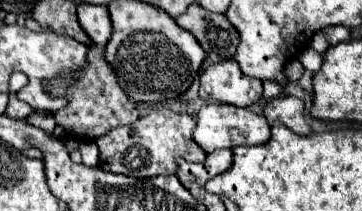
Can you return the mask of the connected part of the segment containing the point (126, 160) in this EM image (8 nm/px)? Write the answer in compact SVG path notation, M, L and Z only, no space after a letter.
M156 110L136 120L134 124L112 128L106 136L94 140L100 148L98 166L108 172L132 176L132 178L152 178L152 176L168 176L176 174L178 164L176 158L184 158L188 162L202 162L206 152L192 140L192 128L196 126L194 118L188 114L176 114L172 110Z

